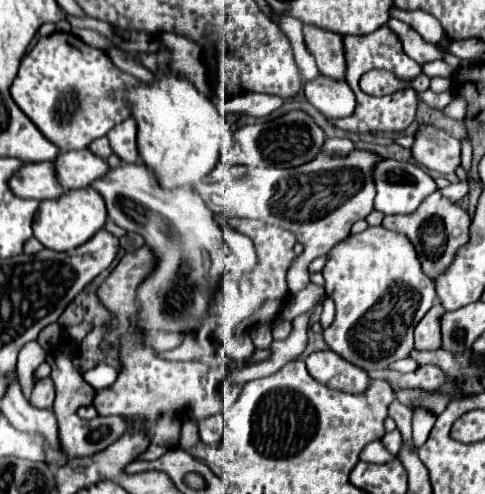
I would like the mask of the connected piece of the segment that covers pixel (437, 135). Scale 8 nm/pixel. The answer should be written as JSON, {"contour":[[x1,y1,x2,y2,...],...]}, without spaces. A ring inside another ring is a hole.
{"contour":[[426,125,416,133,412,155,430,171,438,171,444,175,456,173,460,165,460,141,440,129]]}

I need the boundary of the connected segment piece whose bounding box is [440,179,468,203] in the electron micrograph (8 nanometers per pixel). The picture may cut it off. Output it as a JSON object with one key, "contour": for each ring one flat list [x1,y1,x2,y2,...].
{"contour":[[458,181,458,183,454,183,454,185,450,185,450,187,446,187,446,189,440,189,440,193,442,193,442,197,446,197,448,201,452,201,452,203,456,203,456,201,460,201,466,193,468,193,468,181]]}

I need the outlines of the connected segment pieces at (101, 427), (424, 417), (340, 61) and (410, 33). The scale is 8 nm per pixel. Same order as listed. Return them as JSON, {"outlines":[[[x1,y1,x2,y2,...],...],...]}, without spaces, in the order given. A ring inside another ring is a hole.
{"outlines":[[[52,375,54,387,58,385,72,385,72,389,66,389,66,393,70,395,56,395,54,401,54,415,58,419,58,435,60,435,60,453,68,459,78,459,78,457,90,457,98,451,104,451,110,443,114,443,118,439,118,435,122,435,122,431,126,431,126,419,118,419,118,417,94,417,90,421,78,419,76,409,82,407,84,403,92,403,92,397,96,395,96,391,82,379,82,375]],[[414,409,414,415,412,415,412,431,414,431,414,443,416,447,422,445,422,441,428,439,428,433,430,433,430,427,434,425,436,417,432,411,424,411,424,409]],[[304,27,304,41,308,51,314,55,320,73,330,79,344,81,346,53,342,35,332,31,322,31,318,27]],[[390,19,388,21,390,31,400,39,404,53,418,61,418,63,426,63,426,61,434,61,434,59,442,59,442,53,438,51,436,45,426,43,408,23,402,23,398,19]]]}

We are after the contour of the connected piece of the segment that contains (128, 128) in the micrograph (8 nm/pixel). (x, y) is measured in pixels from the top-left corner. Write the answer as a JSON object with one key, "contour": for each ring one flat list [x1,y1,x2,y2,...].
{"contour":[[128,117,126,121,122,121,114,129,110,129,108,139,110,139,112,151,122,161,126,161,126,163,138,163,140,161,138,147,136,147,136,123,132,117]]}

